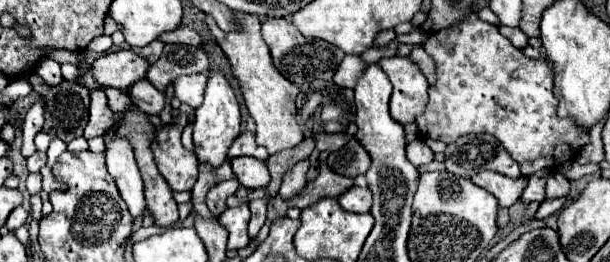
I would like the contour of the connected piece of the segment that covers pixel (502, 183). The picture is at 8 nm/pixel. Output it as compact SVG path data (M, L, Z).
M479 171L477 175L471 177L471 181L483 189L487 189L491 195L497 197L501 207L511 207L523 193L527 179L519 177L519 179L511 179L505 175L497 175L493 171Z

